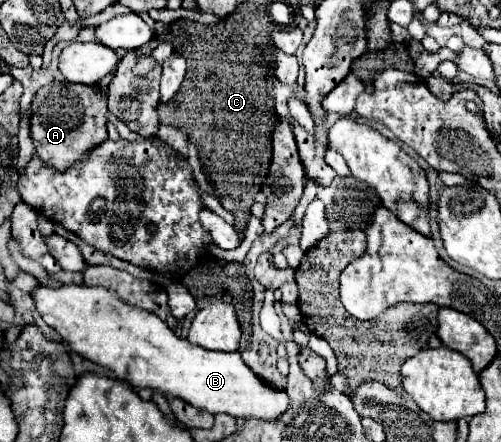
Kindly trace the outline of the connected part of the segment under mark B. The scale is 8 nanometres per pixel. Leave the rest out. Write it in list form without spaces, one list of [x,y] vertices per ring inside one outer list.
[[[65,284],[61,288],[43,286],[33,296],[39,314],[43,320],[69,344],[69,348],[83,358],[107,368],[119,382],[131,388],[151,388],[165,396],[181,398],[199,410],[207,410],[211,414],[229,414],[233,418],[261,418],[261,420],[277,420],[283,412],[289,410],[291,398],[285,388],[275,388],[265,382],[261,376],[255,376],[249,366],[245,366],[239,352],[211,352],[201,346],[189,344],[179,338],[161,318],[149,314],[147,310],[133,308],[123,304],[117,296],[101,286],[77,286]]]

